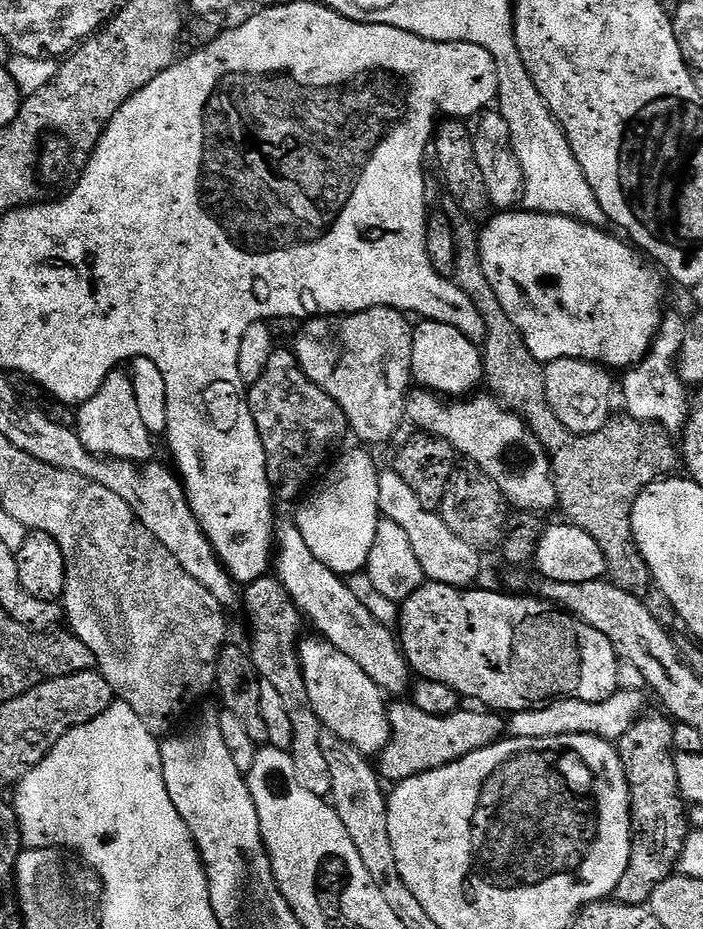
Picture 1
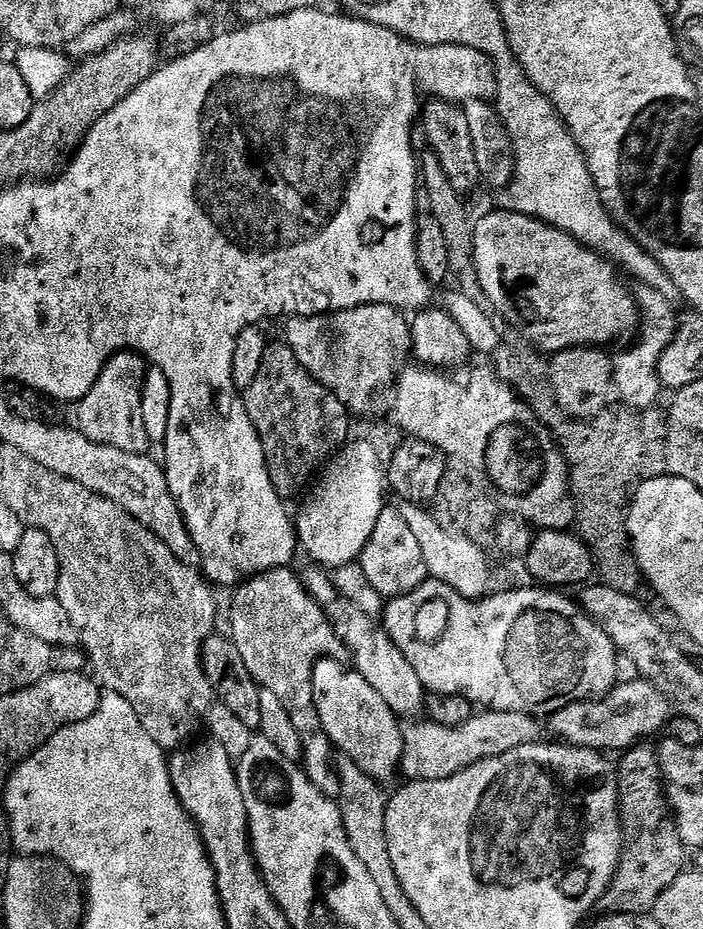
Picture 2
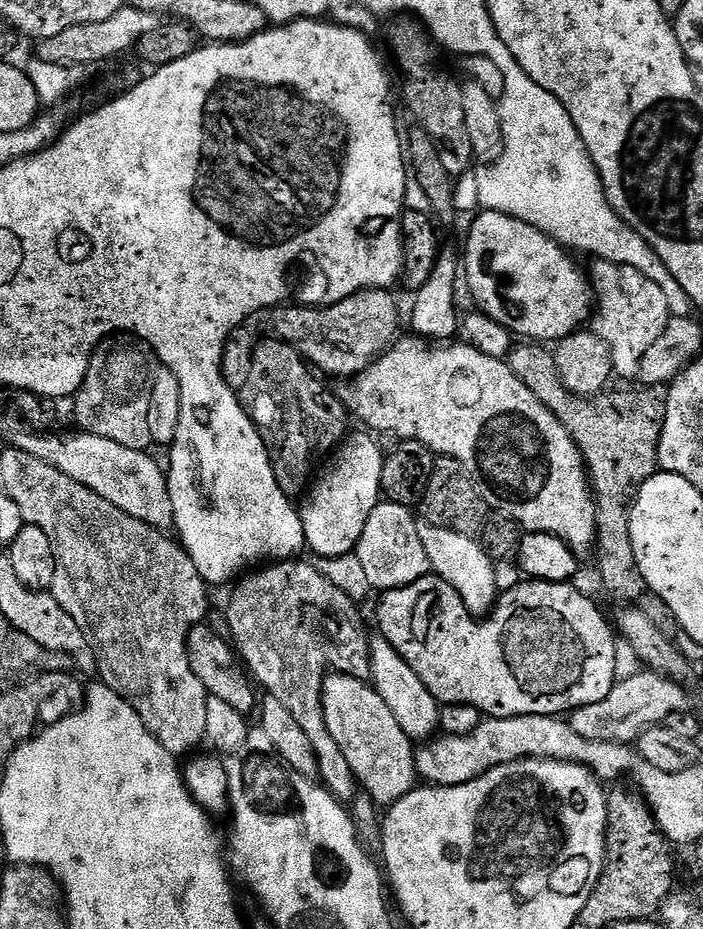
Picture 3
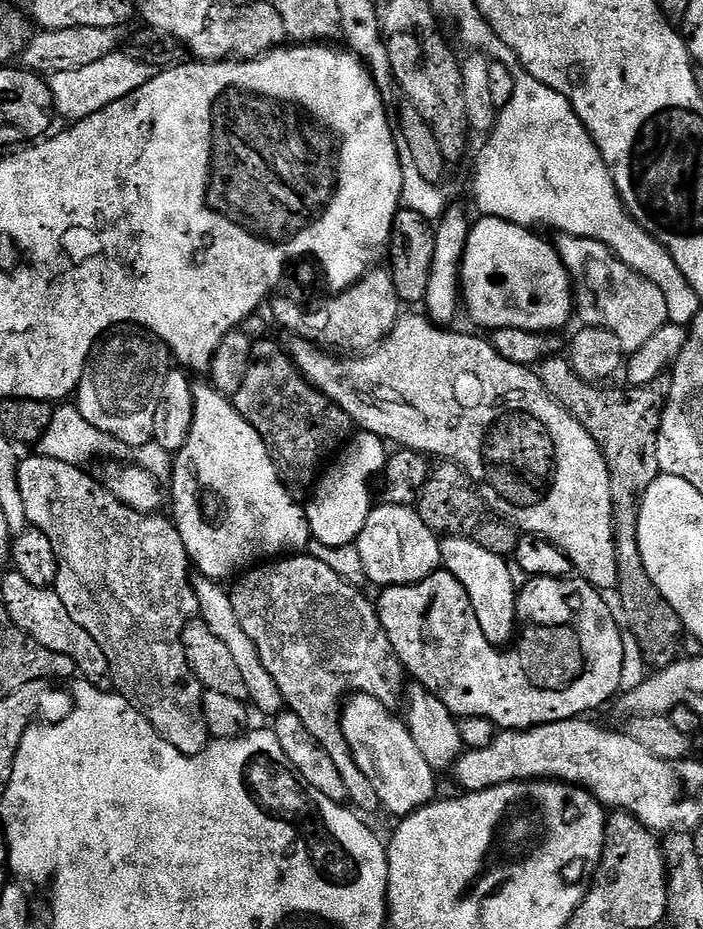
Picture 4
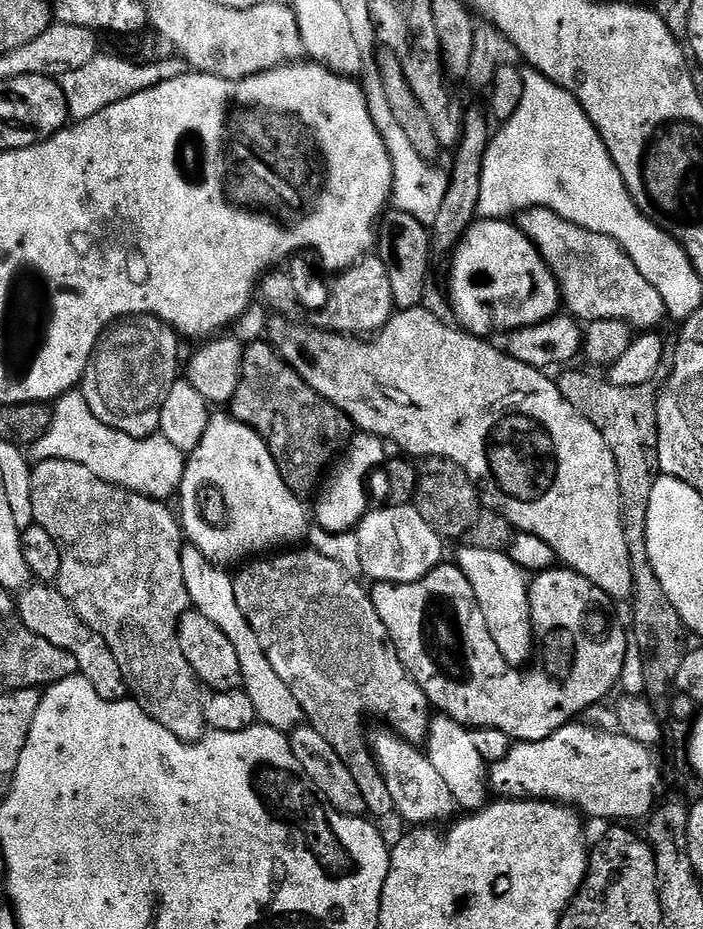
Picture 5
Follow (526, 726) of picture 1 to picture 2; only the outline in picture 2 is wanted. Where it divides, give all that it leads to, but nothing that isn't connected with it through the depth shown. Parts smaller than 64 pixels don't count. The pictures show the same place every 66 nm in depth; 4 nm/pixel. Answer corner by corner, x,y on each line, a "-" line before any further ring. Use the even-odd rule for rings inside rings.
635,678
617,683
616,687
599,700
583,700
562,706
547,717
548,728
557,741
573,744
576,748
593,748
601,754
619,753
633,744
647,741
656,731
667,729
674,715
674,705
651,682

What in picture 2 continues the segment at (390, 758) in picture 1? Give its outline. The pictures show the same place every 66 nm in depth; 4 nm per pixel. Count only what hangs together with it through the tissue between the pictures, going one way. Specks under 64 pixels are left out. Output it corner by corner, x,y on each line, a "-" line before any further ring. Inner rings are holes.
491,710
473,714
470,722
462,726
438,726
433,720
416,718
403,725
404,749
399,771
404,772
404,780
437,780
448,778
482,762
514,750
523,744
534,744
541,739
537,717
521,712
494,712

